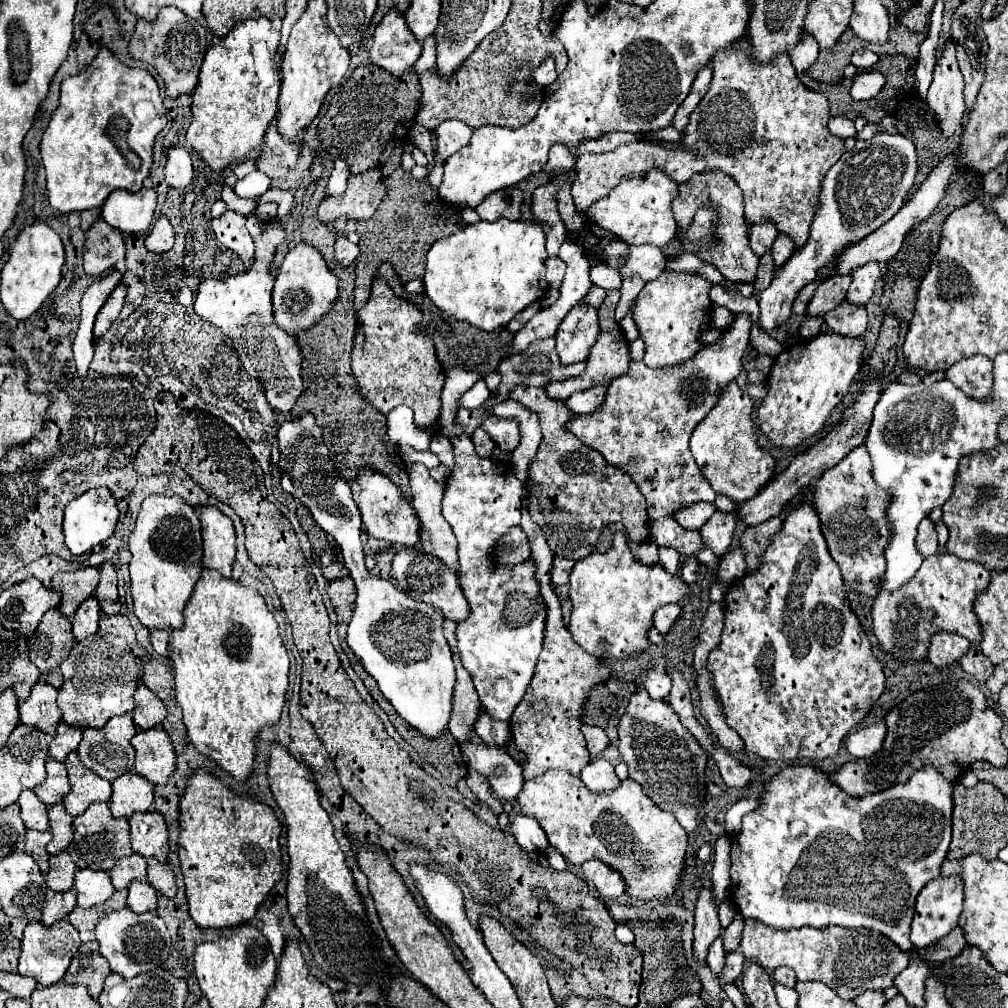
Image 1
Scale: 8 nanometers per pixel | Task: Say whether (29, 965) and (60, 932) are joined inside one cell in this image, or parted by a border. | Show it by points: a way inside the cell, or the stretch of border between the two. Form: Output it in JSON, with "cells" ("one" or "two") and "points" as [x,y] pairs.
{"cells":"one","points":[[29,954],[36,951]]}

